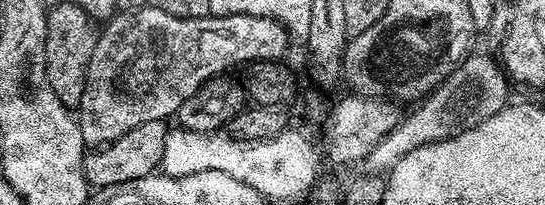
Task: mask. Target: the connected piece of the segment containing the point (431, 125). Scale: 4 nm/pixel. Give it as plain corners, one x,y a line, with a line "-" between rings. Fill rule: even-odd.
477,54
467,56
443,84
435,88
415,107
419,108
407,120
405,117
383,138
381,144
368,154
364,161
365,167
370,167
369,171
374,174
389,173
412,150
425,144
451,140
453,136
459,136
467,128
475,128
492,118
501,108
505,108
511,99
511,85
499,61
493,55
490,56
477,56

